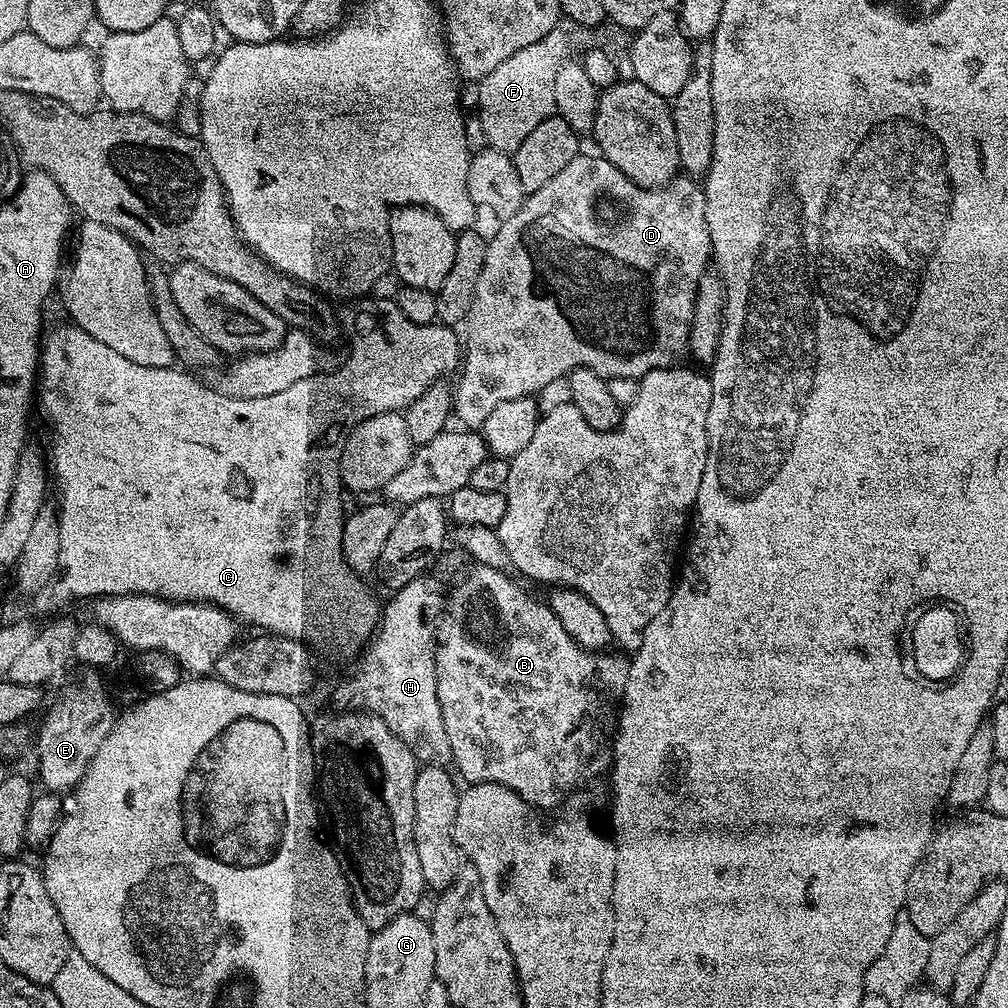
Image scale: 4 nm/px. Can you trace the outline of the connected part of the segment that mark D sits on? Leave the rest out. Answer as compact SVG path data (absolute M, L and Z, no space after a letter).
M581 154L574 158L574 162L570 162L570 166L565 166L562 174L554 174L554 178L550 178L550 182L546 182L546 186L542 186L538 190L527 193L524 198L524 205L519 208L515 214L508 220L503 221L499 225L500 229L496 232L496 237L493 240L487 241L488 249L486 250L486 262L482 266L482 278L478 278L478 290L474 294L474 302L472 303L472 313L469 314L466 321L466 329L468 328L468 344L466 340L466 351L462 356L462 371L459 373L460 385L454 388L454 416L461 420L463 427L468 430L476 430L484 425L486 417L493 412L494 406L498 406L501 402L510 402L510 398L518 398L519 396L532 396L539 393L542 388L547 386L559 376L567 376L574 368L589 368L595 372L599 372L605 378L617 376L618 378L630 378L631 380L642 378L650 370L658 370L659 368L671 368L679 365L680 360L685 358L689 351L688 336L691 334L692 315L695 312L695 298L698 290L699 280L704 275L709 267L710 261L713 259L712 243L710 242L710 230L706 222L706 202L704 201L704 189L691 176L680 174L676 179L671 180L669 184L662 188L639 188L634 181L626 178L626 174L622 174L622 170L618 170L614 165L605 160L599 154L587 156Z

